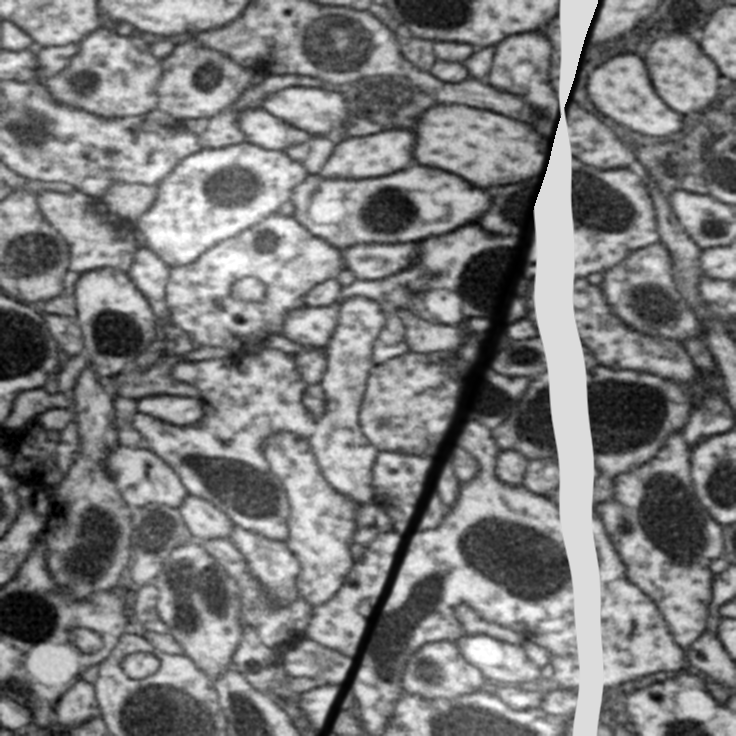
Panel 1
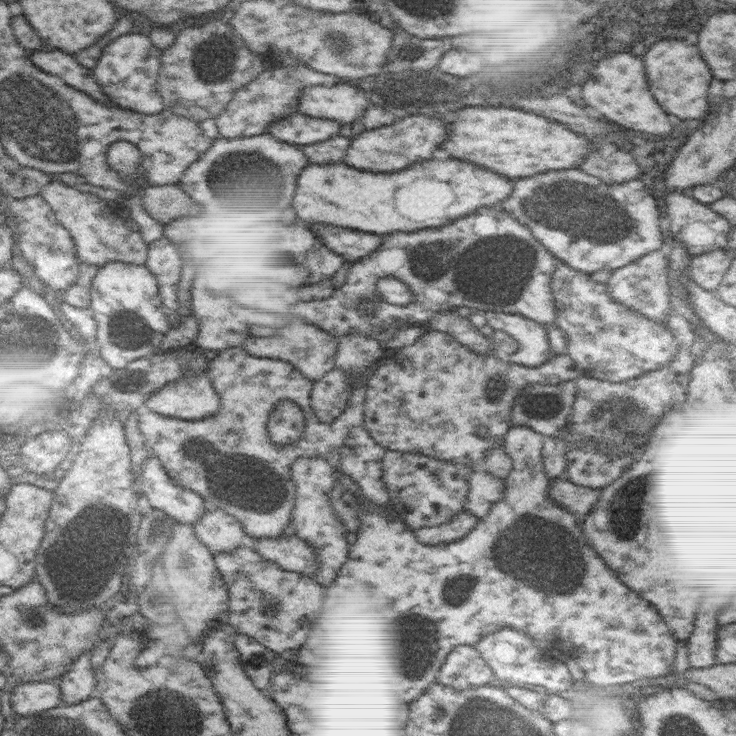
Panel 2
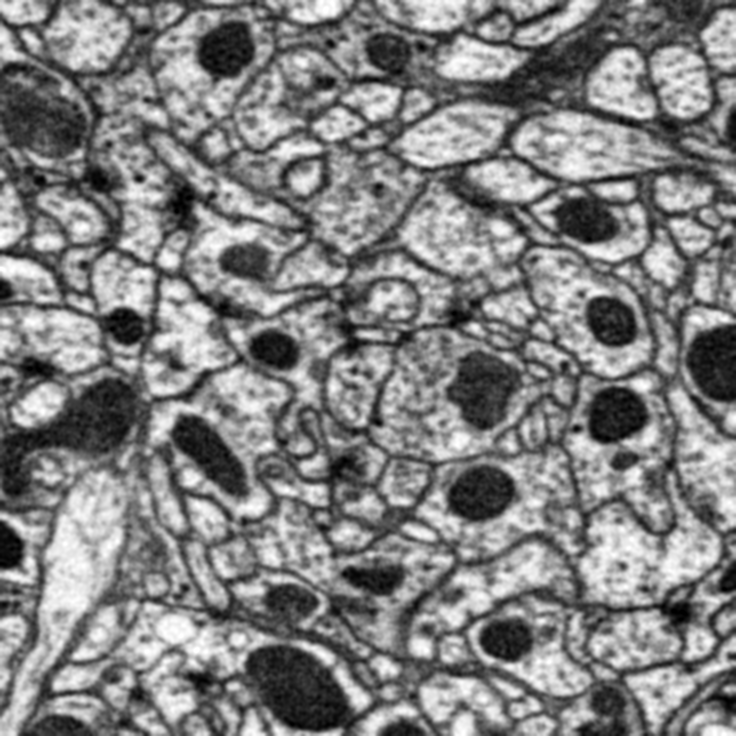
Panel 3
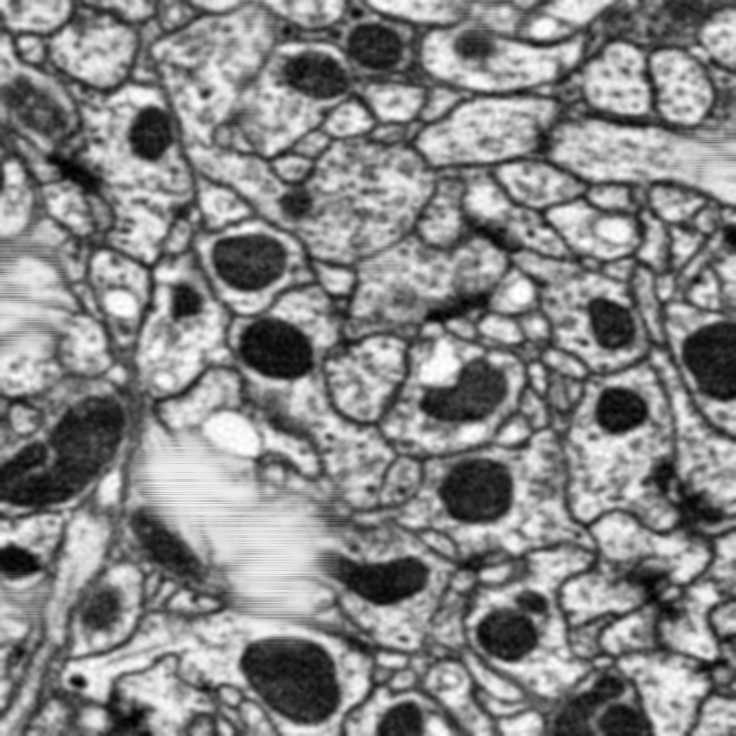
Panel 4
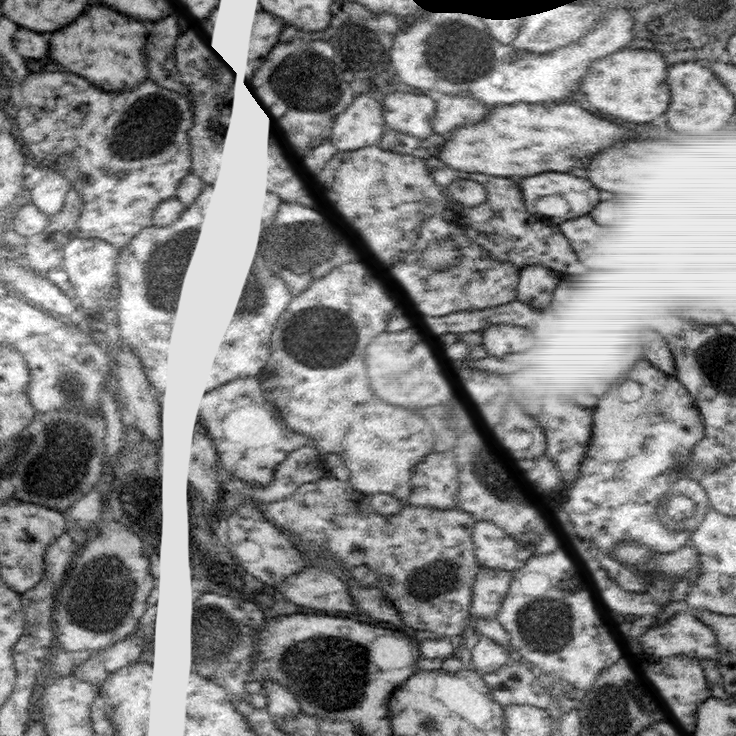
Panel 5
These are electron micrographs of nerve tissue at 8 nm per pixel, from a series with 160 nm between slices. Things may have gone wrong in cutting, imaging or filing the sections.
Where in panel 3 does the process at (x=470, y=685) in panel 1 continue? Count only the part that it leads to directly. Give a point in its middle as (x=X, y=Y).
(x=453, y=651)

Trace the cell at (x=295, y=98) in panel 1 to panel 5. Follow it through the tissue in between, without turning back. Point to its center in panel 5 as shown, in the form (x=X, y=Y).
(x=415, y=115)

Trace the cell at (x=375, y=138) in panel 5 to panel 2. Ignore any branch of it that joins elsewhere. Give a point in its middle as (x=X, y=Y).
(x=296, y=129)

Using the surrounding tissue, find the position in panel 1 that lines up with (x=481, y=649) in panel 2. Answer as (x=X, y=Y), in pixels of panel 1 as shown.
(x=459, y=646)

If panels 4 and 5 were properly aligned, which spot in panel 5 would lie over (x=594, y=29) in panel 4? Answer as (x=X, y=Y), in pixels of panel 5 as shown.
(x=608, y=39)

